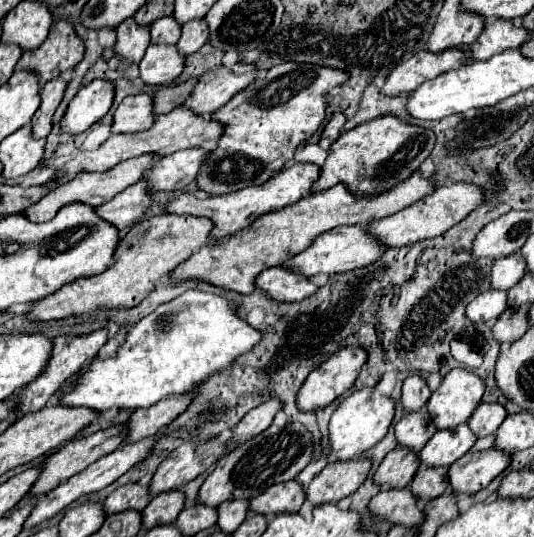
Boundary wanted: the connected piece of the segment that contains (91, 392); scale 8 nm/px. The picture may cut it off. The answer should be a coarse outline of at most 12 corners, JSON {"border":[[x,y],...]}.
{"border":[[187,290],[137,322],[59,396],[149,408],[261,338],[217,294]]}

